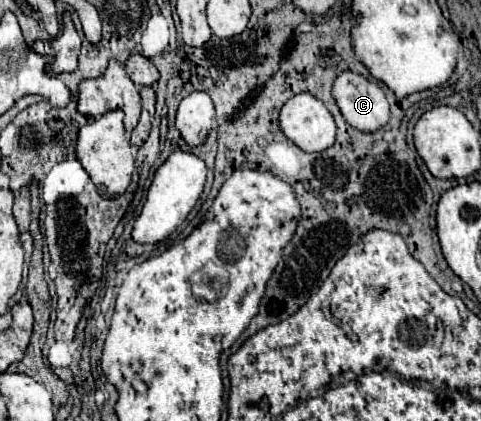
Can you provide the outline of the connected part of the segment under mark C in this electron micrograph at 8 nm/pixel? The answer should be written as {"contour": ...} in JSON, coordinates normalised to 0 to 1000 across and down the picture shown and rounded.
{"contour":[[[719,166],[694,190],[690,228],[719,290],[753,314],[782,314],[807,290],[811,261],[794,209],[753,176]]]}

